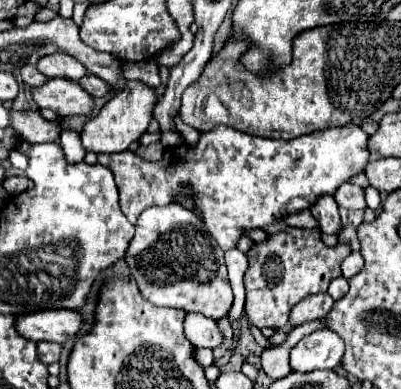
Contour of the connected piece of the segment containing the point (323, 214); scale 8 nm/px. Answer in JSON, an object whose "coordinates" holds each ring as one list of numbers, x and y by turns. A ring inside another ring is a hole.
{"coordinates":[[332,195,320,197,310,211,318,219,322,233,338,235,342,231,342,223,340,223,340,215,338,215,338,205,336,205]]}

